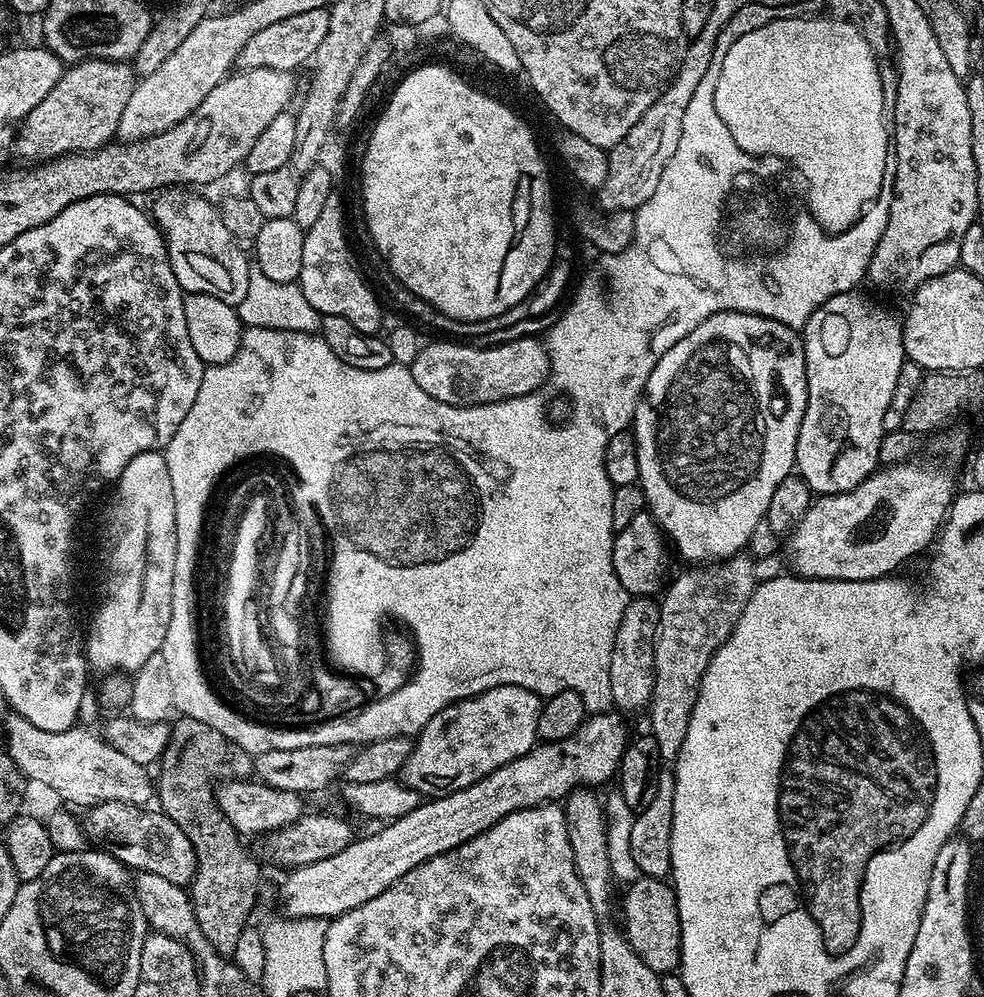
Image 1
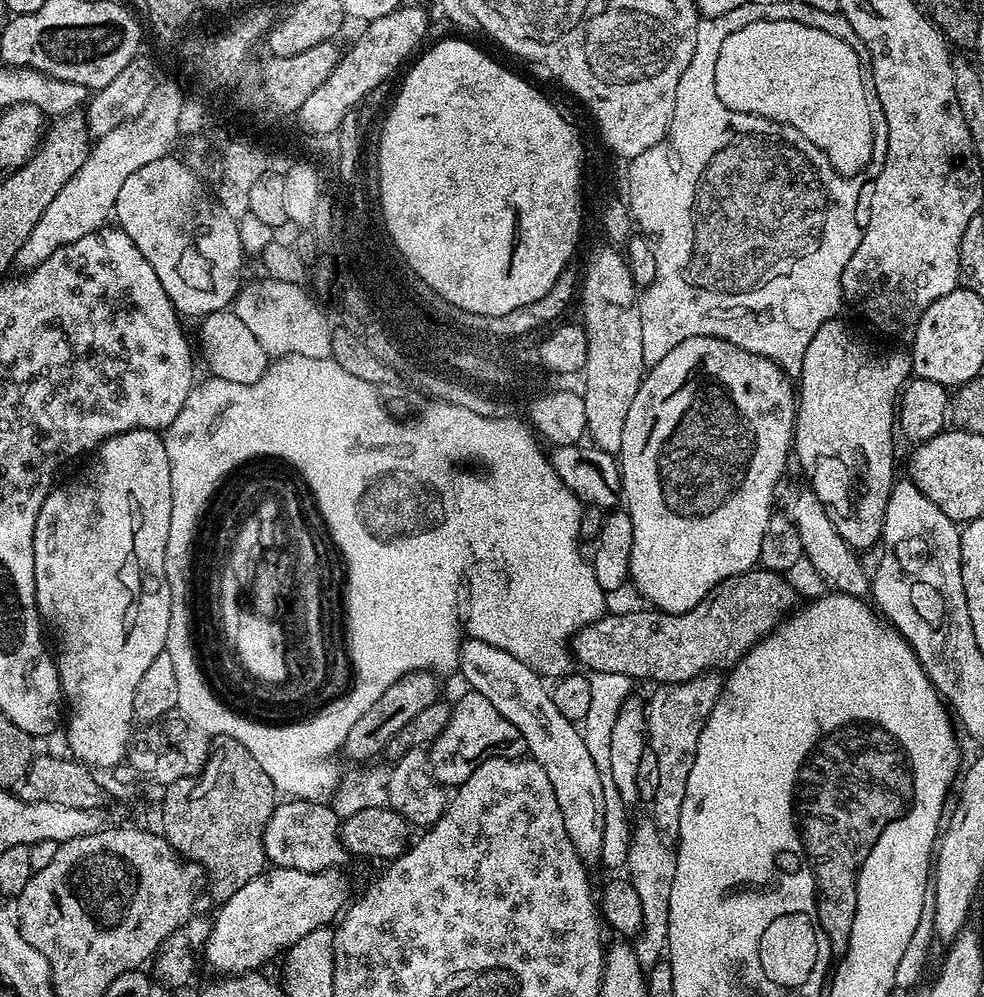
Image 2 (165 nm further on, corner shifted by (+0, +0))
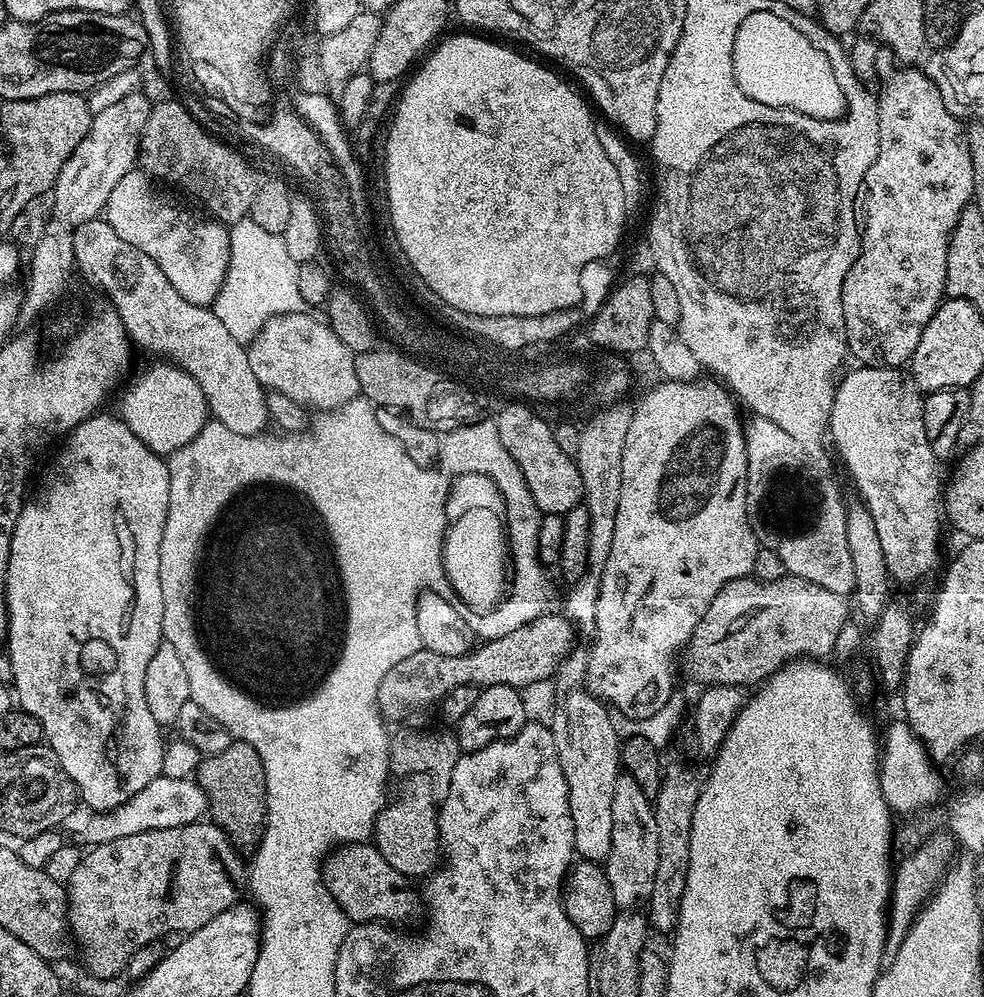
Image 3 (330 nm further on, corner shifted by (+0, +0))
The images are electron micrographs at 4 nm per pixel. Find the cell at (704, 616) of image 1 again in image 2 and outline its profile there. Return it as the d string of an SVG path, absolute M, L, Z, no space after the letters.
M719 671L704 672L684 682L653 687L652 697L646 700L646 744L654 758L658 758L658 794L654 794L650 802L650 818L665 837L679 837L682 798L686 798L690 766L694 766L694 754L698 754L698 738L702 738L702 726L706 726L710 710L714 710L720 691L724 689L724 682L725 677Z

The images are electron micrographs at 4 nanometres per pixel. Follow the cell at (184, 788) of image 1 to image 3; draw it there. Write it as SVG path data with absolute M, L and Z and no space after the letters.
M233 739L222 754L203 757L194 779L208 799L211 823L224 829L237 849L255 849L264 836L264 822L268 818L266 770L262 766L262 758L258 758L258 750L246 742Z

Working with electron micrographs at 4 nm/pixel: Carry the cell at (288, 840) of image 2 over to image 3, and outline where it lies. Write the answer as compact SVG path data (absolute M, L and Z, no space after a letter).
M371 842L359 844L341 844L325 859L322 865L324 884L332 895L332 900L338 902L338 906L346 915L349 921L356 924L381 923L389 926L408 926L422 916L422 896L419 891L412 889L413 881L409 877L398 874L386 858L377 850L376 845Z

